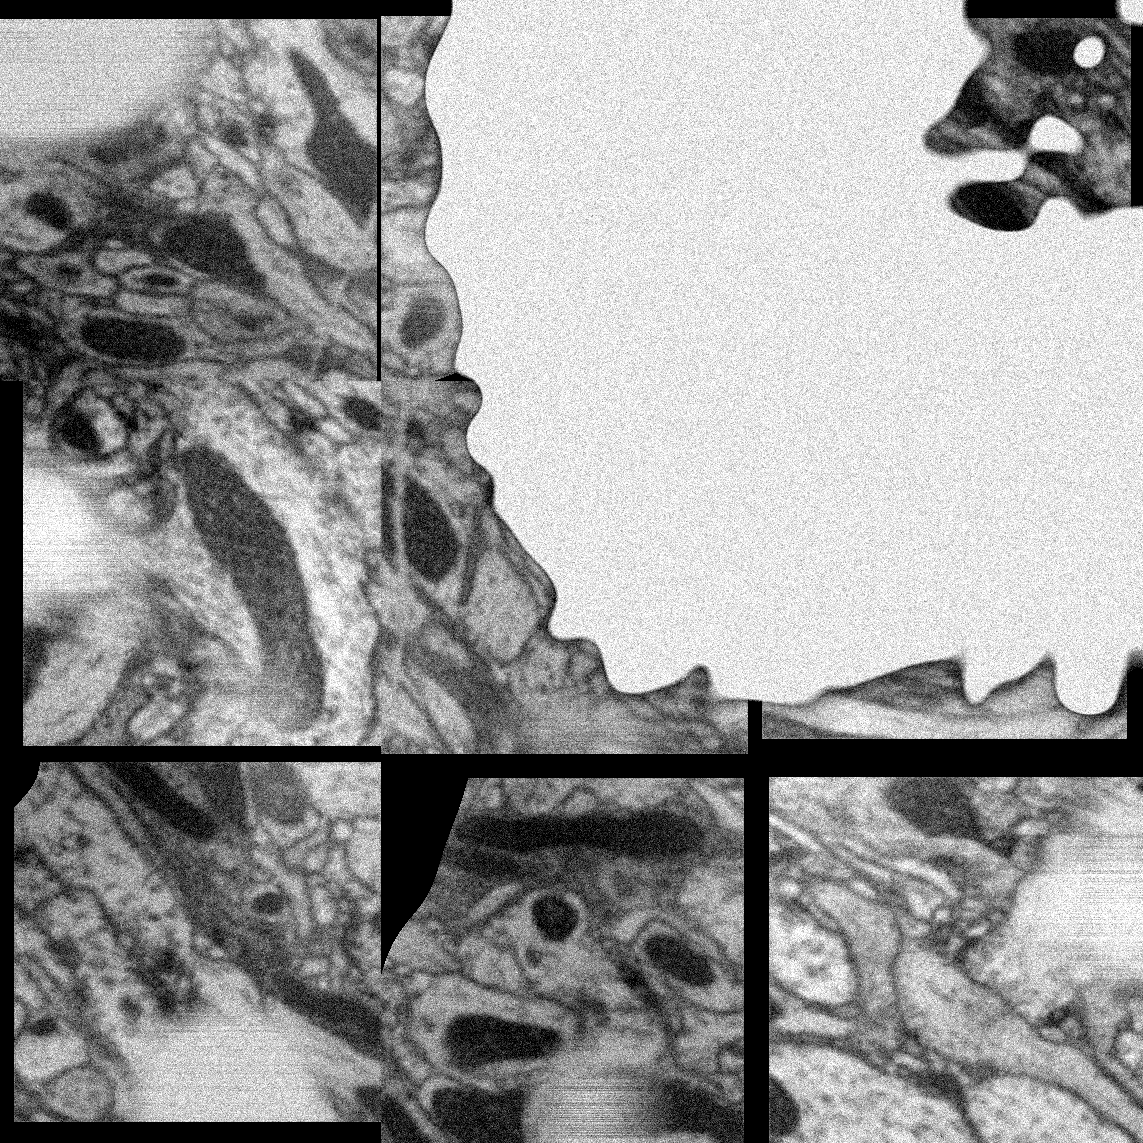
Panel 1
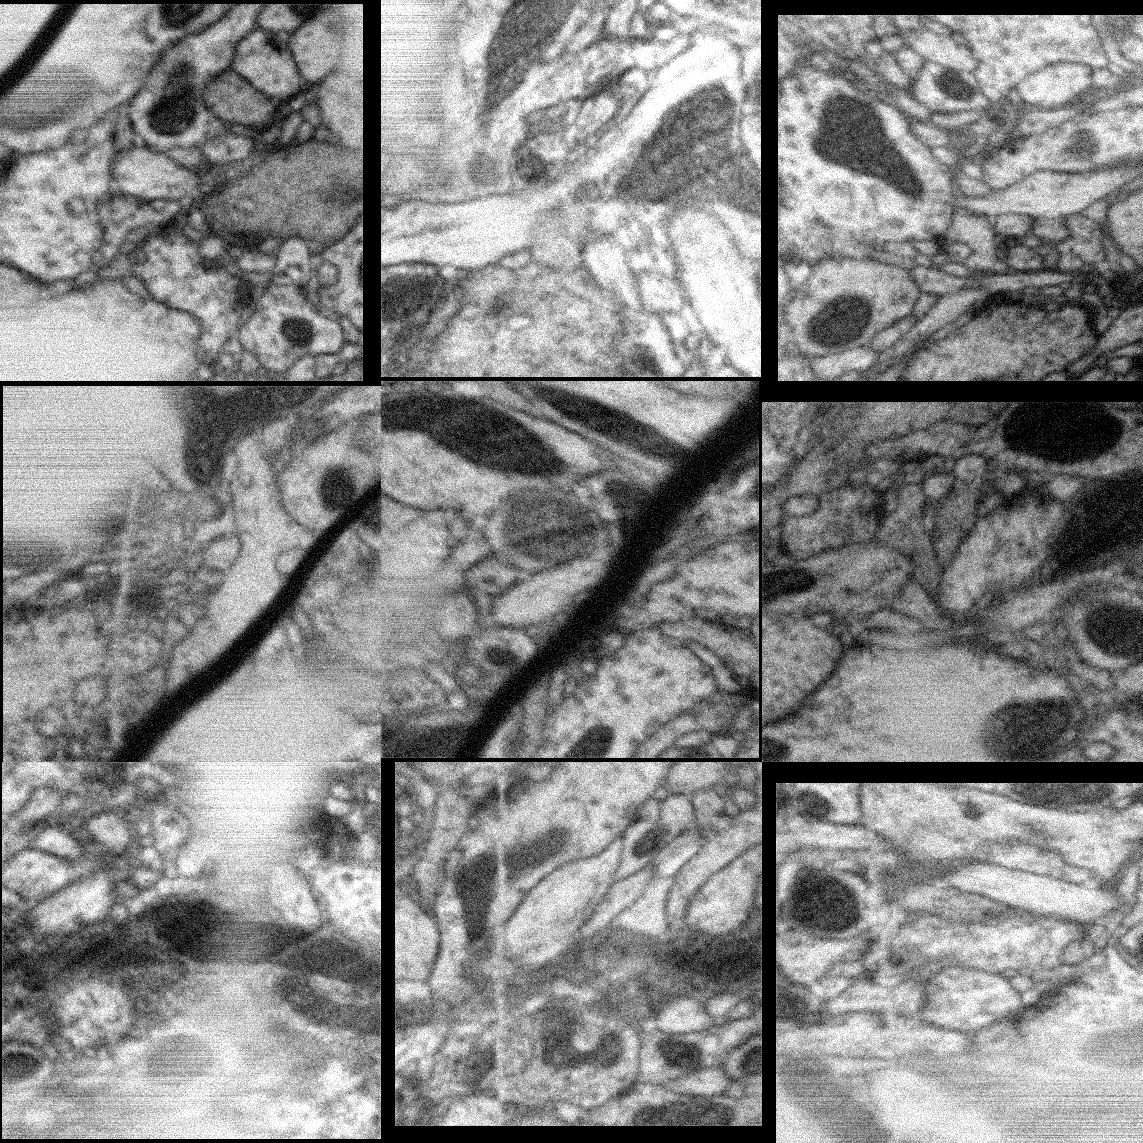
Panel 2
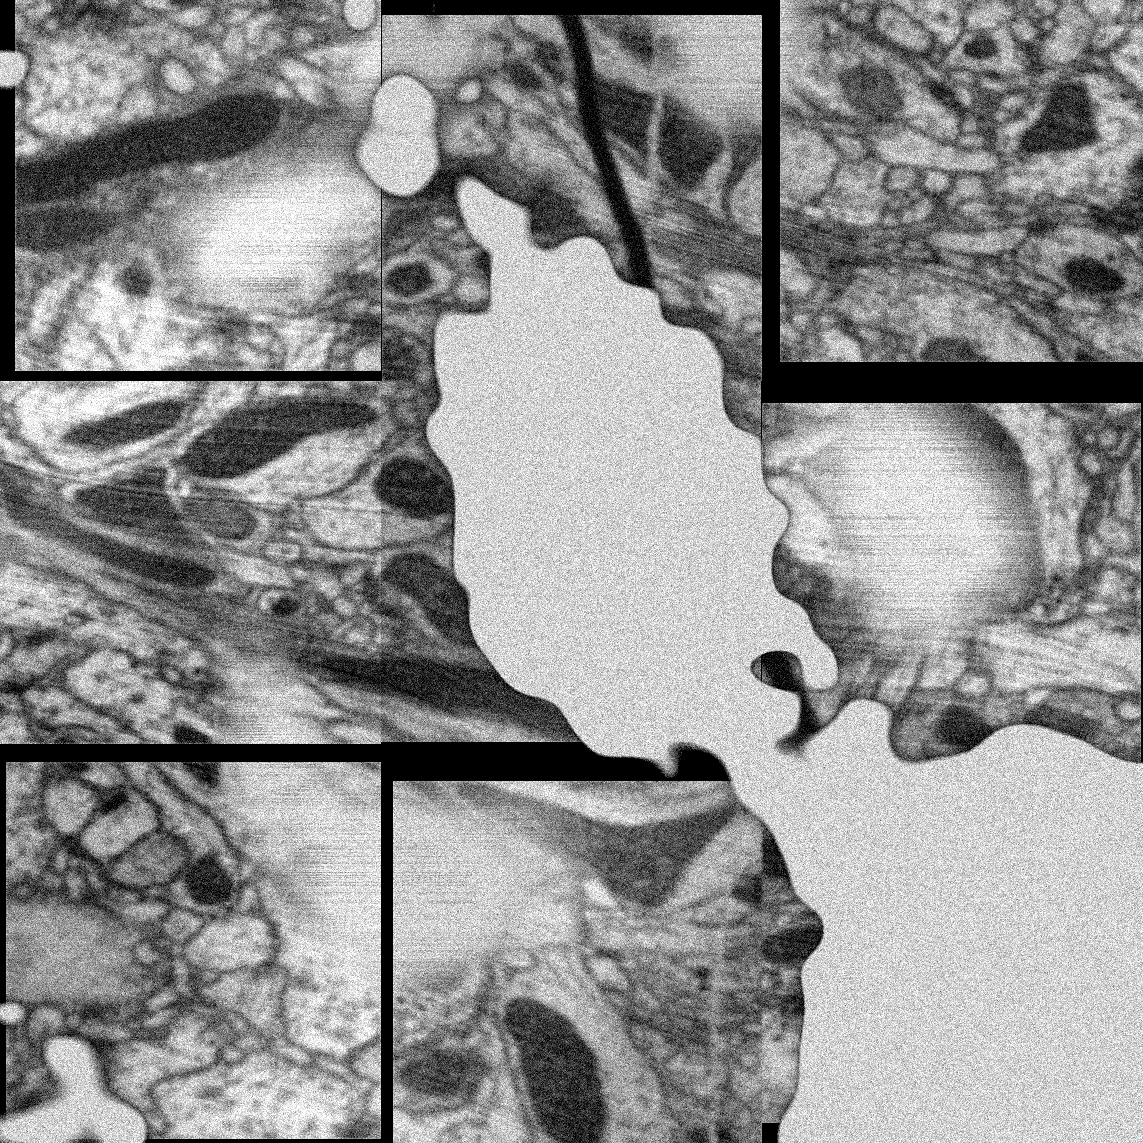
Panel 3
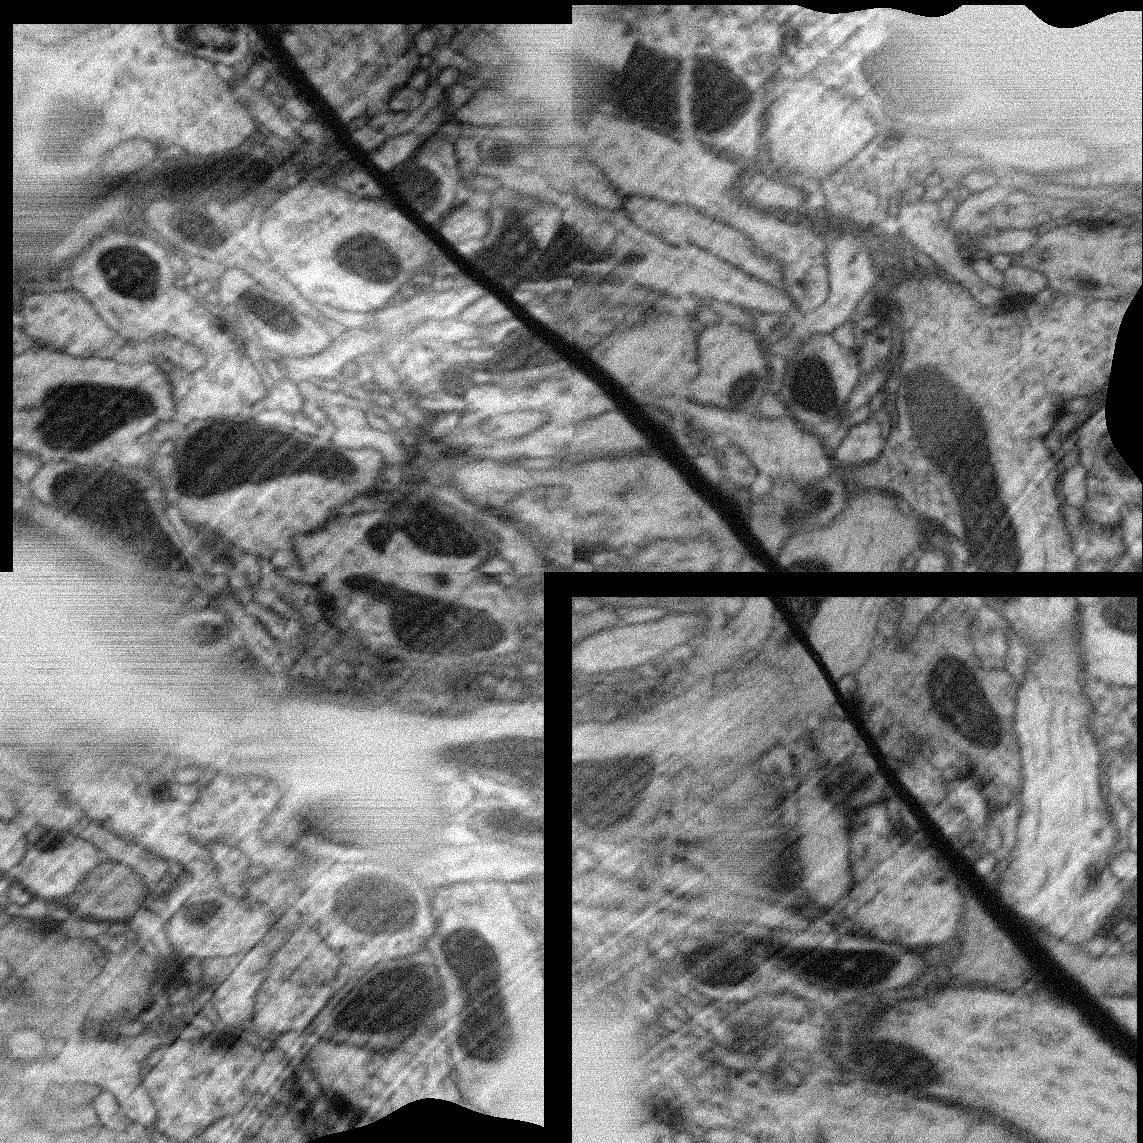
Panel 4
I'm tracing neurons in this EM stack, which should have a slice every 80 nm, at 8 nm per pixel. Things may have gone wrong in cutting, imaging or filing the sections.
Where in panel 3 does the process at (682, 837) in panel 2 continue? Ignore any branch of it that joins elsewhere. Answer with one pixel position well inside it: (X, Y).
(505, 93)

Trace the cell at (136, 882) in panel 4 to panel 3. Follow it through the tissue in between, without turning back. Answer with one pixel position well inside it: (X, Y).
(154, 859)

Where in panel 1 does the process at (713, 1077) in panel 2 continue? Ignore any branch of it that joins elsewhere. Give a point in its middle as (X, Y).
(135, 303)

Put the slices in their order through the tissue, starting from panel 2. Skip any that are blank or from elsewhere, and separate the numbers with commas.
2, 3, 1, 4

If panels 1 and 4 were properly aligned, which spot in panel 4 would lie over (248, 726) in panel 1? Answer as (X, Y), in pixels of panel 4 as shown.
(975, 611)

